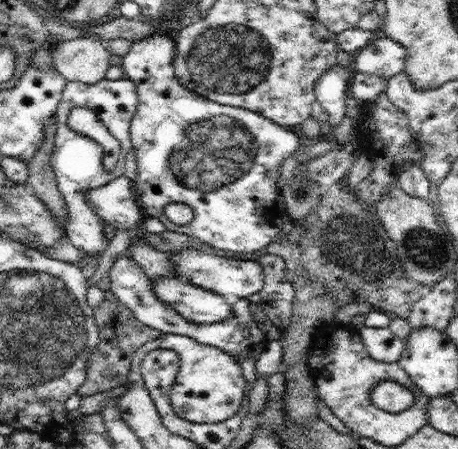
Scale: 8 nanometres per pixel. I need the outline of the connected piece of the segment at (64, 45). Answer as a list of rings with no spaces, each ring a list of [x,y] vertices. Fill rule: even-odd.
[[[95,38],[57,41],[53,43],[53,67],[69,82],[93,85],[106,78],[111,53],[107,45]]]

